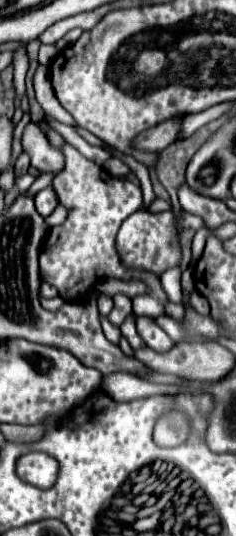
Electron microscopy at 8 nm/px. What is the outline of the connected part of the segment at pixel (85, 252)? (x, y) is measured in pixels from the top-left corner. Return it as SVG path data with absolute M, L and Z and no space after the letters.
M69 143L63 147L63 155L65 155L65 169L57 173L57 177L55 173L41 173L37 181L29 187L29 195L35 195L53 181L53 189L57 191L59 203L67 209L67 219L61 225L49 229L49 235L39 253L43 281L53 285L59 291L59 297L69 303L71 301L79 303L79 299L85 299L95 287L97 279L116 277L124 281L143 281L147 285L147 293L133 297L133 313L137 317L165 315L165 305L169 299L161 287L159 277L151 271L123 265L119 251L115 247L115 237L121 223L131 213L143 209L141 189L127 179L109 175L103 167L85 159Z

